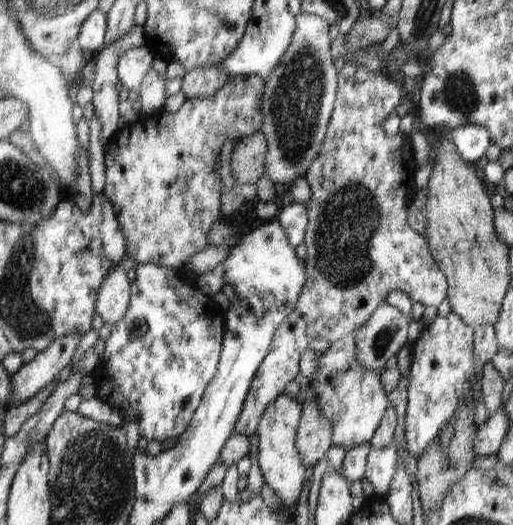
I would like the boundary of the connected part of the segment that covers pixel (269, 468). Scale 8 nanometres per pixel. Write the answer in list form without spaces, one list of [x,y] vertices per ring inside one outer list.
[[[282,393],[278,395],[278,399],[274,399],[274,402],[266,407],[266,412],[262,413],[261,422],[255,433],[258,439],[258,464],[265,484],[282,499],[283,507],[290,507],[290,509],[302,494],[302,482],[304,482],[304,472],[307,468],[296,450],[297,427],[301,421],[302,411],[303,405],[296,397]]]

